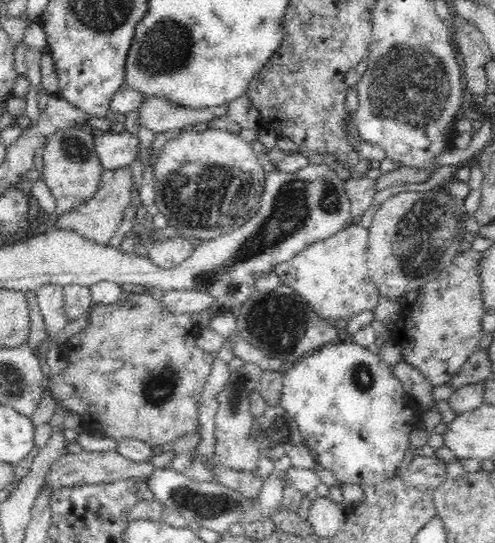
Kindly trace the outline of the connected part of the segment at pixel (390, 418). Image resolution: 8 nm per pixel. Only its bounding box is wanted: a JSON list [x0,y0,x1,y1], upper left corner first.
[279,343,420,488]

